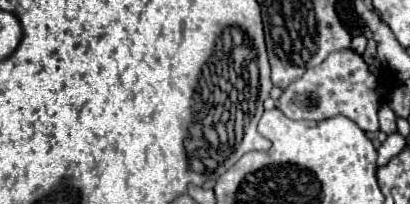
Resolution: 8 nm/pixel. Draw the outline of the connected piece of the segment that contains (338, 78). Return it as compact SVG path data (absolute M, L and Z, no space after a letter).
M352 50L332 52L322 64L306 70L306 74L290 84L280 96L280 106L292 120L326 120L332 116L346 116L354 120L364 132L376 132L378 110L384 104L388 86L370 70L366 60Z

